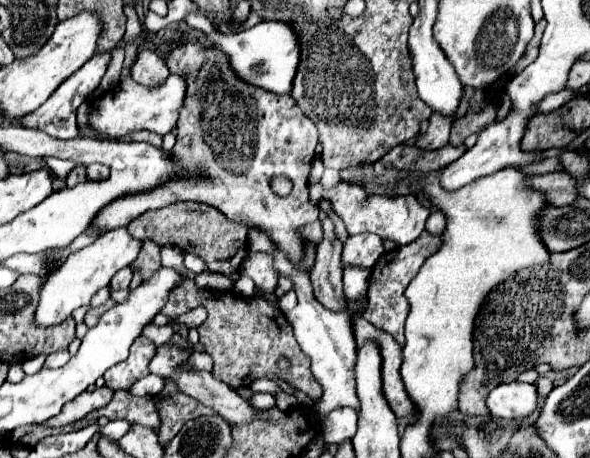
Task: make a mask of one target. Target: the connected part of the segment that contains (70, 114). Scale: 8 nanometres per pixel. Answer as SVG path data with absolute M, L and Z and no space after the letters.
M112 51L94 55L94 59L90 59L90 63L86 63L86 67L82 67L82 71L78 71L78 75L70 75L70 79L66 79L66 83L62 83L62 87L58 87L58 91L54 91L54 95L50 95L50 99L42 107L38 107L36 111L26 115L22 119L22 125L32 127L32 129L40 129L40 131L44 131L52 137L58 137L58 139L76 139L80 135L78 125L76 125L76 109L100 85L102 77L108 69L110 59L112 59Z

